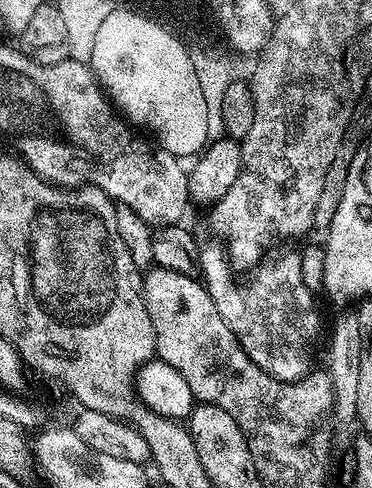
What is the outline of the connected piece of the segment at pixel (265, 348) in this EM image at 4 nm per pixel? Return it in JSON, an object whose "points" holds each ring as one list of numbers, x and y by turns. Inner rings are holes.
{"points":[[203,245,198,249,198,269,218,315,226,323,246,355,262,371,280,381,301,381,313,368,312,352,320,337,317,298,302,279,299,252,265,256,251,266,245,281,236,281,225,246]]}

